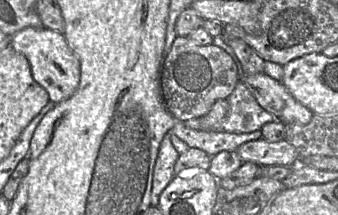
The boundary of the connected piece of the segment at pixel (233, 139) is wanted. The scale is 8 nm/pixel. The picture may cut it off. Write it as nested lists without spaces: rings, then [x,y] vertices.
[[[175,120],[172,133],[184,141],[189,148],[197,148],[210,157],[221,151],[235,151],[240,145],[263,138],[261,130],[251,133],[230,133],[189,128],[183,121]]]

